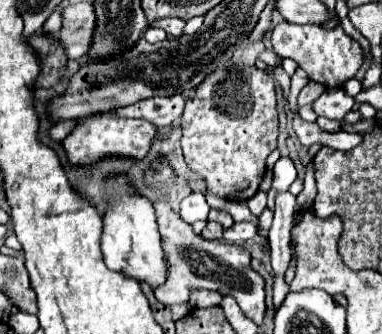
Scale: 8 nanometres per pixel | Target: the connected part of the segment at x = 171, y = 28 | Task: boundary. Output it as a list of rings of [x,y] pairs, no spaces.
[[[158,18],[158,20],[154,20],[150,26],[162,28],[162,30],[166,30],[168,36],[174,36],[174,38],[176,38],[176,36],[182,34],[184,20],[180,20],[180,18]]]

